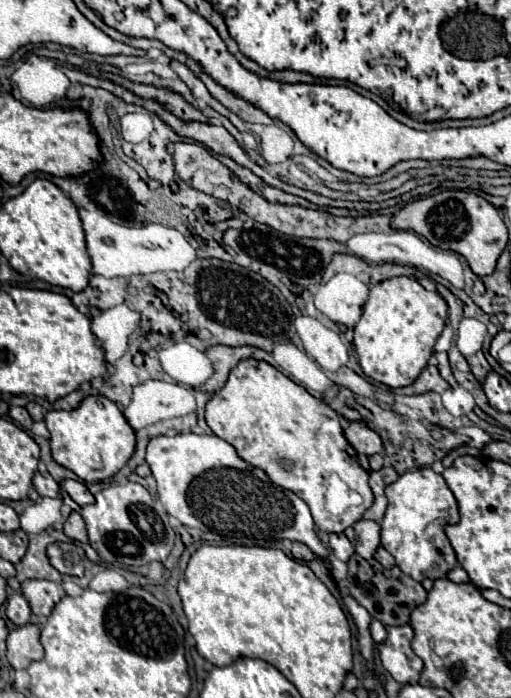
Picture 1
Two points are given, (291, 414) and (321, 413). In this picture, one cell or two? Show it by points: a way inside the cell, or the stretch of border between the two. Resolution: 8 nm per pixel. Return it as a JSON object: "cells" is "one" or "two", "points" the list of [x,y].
{"cells":"one","points":[[314,424]]}

